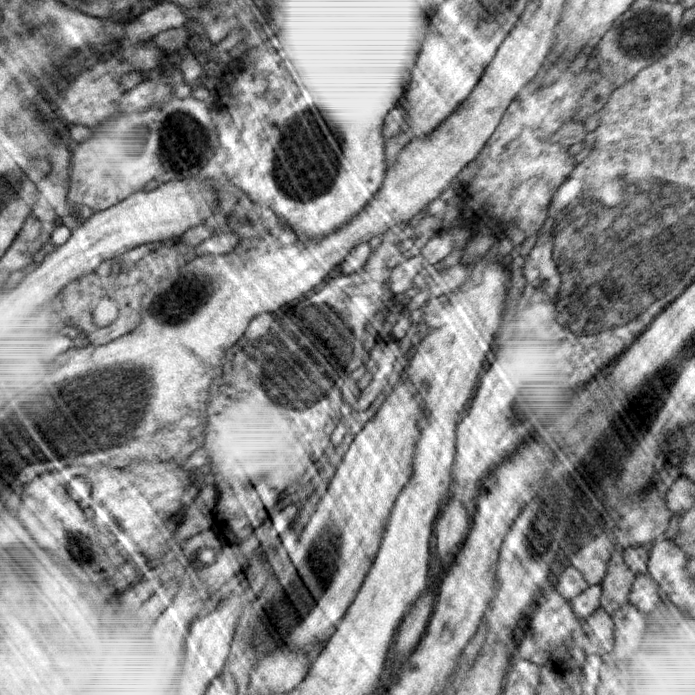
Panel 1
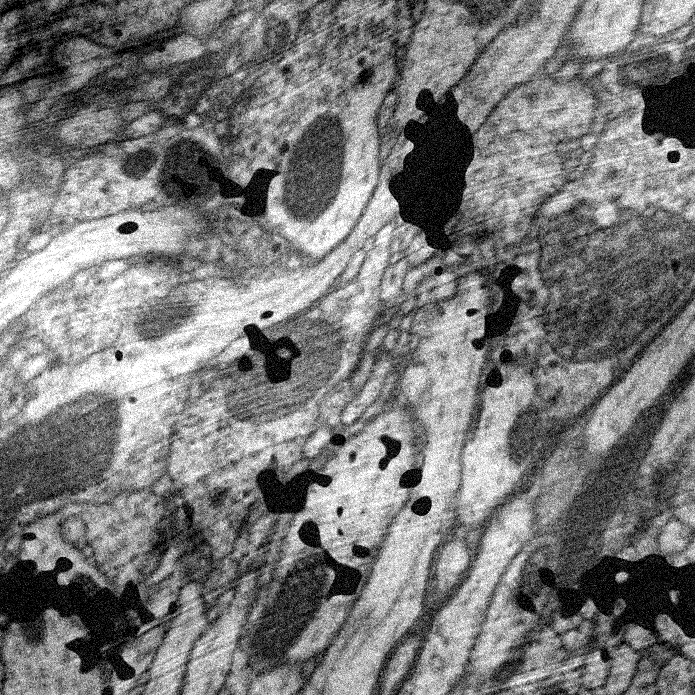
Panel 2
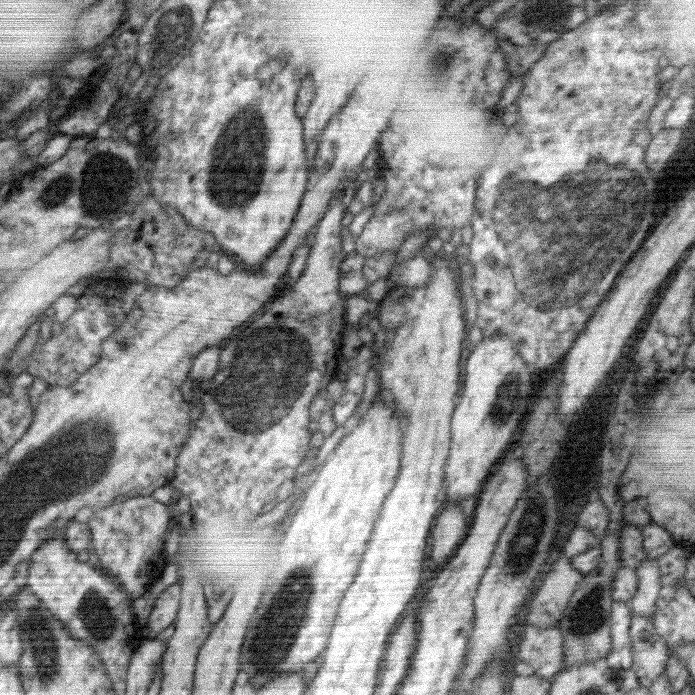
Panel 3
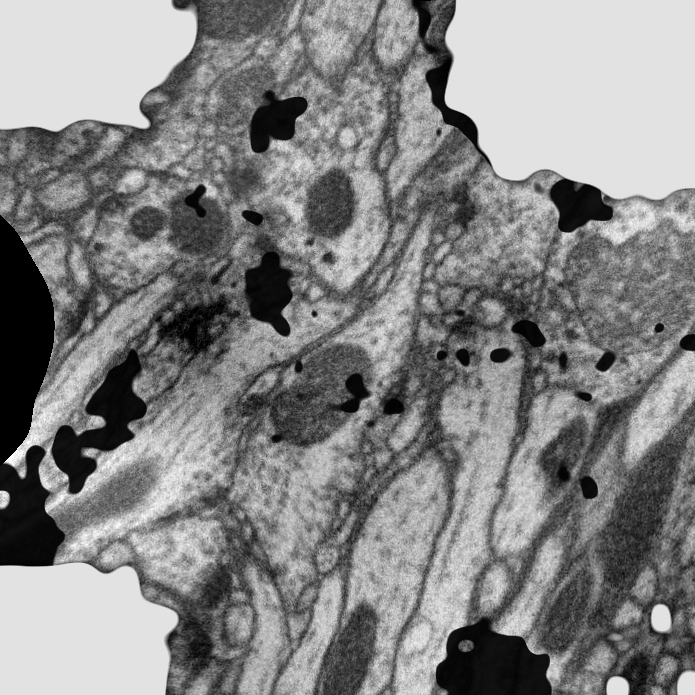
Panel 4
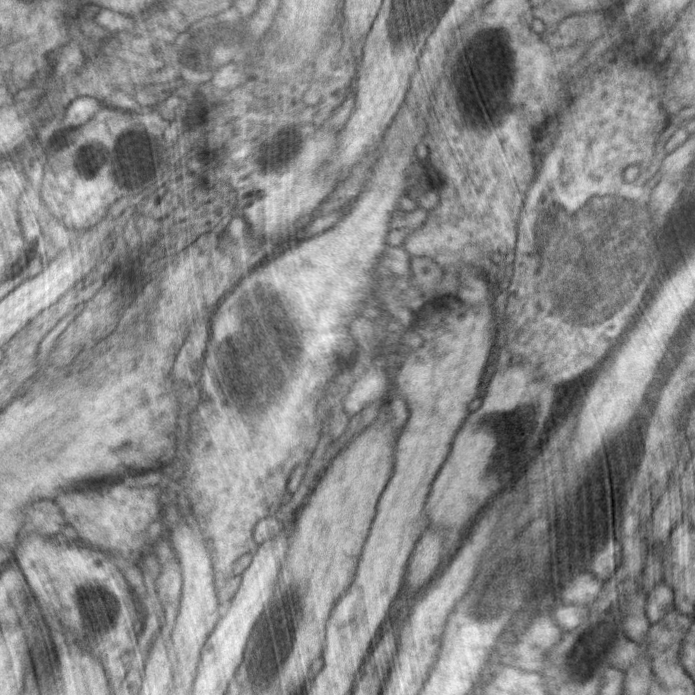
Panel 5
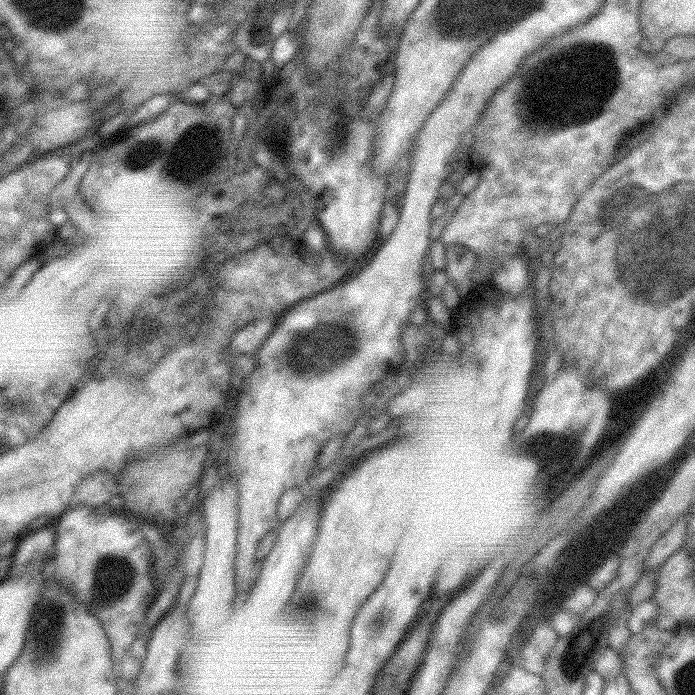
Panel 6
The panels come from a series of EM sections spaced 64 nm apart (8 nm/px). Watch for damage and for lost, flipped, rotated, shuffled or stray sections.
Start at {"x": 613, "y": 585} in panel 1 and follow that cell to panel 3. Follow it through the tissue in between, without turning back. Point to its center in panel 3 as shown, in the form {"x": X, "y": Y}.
{"x": 631, "y": 540}

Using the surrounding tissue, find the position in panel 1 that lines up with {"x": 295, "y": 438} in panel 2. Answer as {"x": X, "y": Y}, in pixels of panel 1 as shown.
{"x": 325, "y": 427}

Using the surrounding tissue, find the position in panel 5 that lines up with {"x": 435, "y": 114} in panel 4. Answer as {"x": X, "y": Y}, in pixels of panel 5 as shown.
{"x": 394, "y": 72}

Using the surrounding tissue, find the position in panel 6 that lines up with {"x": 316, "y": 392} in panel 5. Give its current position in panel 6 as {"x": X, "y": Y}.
{"x": 361, "y": 386}

